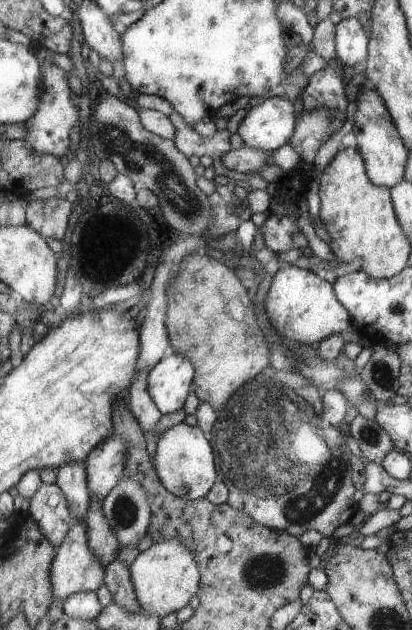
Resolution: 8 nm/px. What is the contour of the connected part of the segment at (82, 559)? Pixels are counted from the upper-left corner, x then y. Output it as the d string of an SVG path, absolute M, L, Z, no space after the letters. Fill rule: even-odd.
M85 518L76 520L74 526L68 530L63 543L57 549L59 550L59 557L55 558L54 566L51 568L55 599L62 602L72 593L80 591L96 592L104 584L105 568L91 550Z

